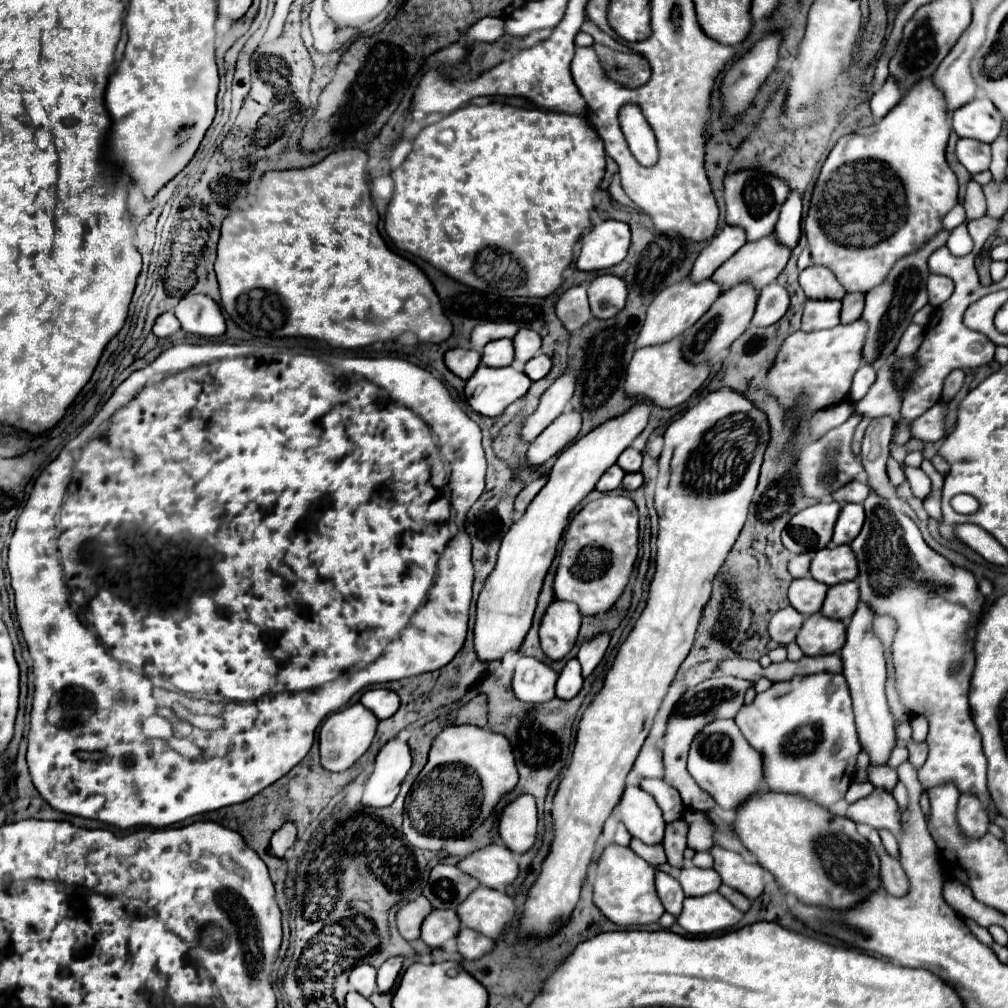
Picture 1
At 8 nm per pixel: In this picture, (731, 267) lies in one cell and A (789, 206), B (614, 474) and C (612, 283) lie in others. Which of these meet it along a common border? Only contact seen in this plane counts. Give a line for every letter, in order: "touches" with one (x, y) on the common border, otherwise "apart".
A: touches (779, 243)
B: apart
C: apart

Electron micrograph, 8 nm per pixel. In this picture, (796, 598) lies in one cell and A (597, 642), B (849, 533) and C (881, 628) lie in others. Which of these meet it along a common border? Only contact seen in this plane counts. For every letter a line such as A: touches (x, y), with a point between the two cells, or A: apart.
A: apart
B: apart
C: apart

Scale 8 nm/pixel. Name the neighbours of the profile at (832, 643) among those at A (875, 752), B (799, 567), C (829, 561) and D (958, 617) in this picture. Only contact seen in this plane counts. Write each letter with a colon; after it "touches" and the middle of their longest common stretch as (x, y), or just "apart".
A: touches (846, 637)
B: apart
C: apart
D: apart

